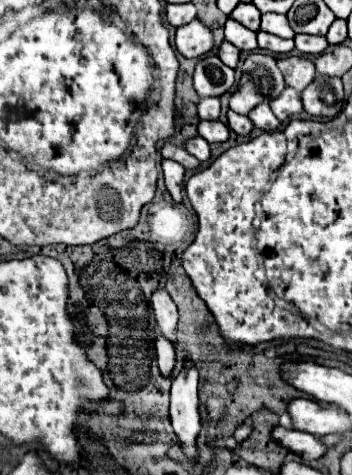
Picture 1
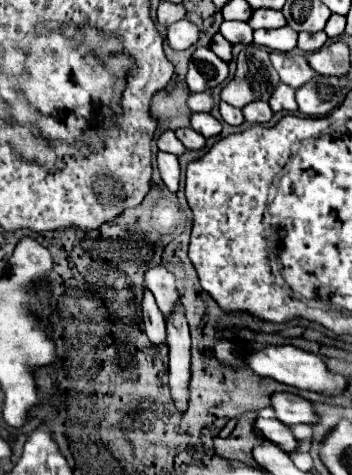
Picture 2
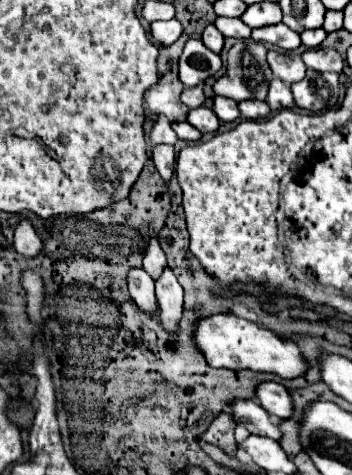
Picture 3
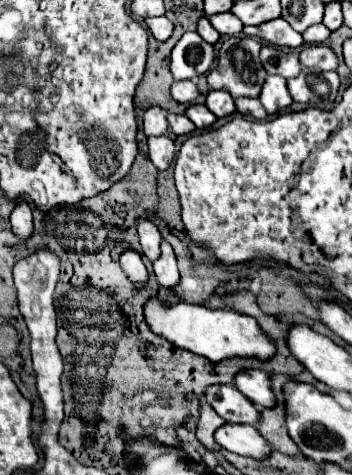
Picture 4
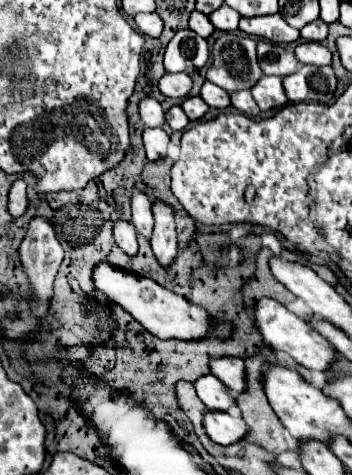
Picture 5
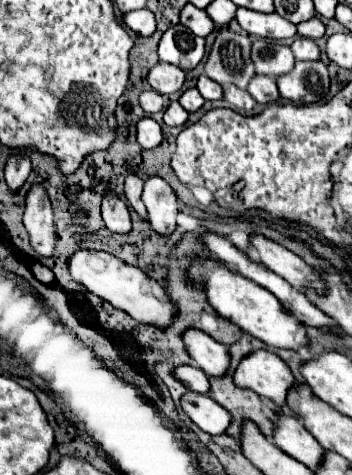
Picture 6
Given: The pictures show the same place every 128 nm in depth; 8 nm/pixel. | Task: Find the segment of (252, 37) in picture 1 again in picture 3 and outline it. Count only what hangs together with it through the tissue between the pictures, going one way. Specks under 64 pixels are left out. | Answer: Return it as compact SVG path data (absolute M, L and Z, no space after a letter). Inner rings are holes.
M216 18L214 26L226 36L226 38L250 38L250 28L246 24L242 24L240 18Z

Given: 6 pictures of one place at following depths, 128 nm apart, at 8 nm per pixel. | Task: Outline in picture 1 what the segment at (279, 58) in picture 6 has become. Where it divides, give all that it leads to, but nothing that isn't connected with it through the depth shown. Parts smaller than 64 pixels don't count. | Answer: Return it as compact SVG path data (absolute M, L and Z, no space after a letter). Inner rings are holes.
M288 56L288 58L280 58L278 60L278 68L284 74L286 86L302 92L314 78L316 78L316 68L314 62L308 56Z

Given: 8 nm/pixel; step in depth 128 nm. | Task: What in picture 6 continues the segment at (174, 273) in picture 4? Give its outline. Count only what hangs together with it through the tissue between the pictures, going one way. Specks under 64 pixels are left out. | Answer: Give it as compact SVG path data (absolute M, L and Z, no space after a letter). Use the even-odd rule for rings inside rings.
M152 176L144 184L142 202L148 208L148 222L160 236L170 236L176 230L178 200L172 188L158 176Z

